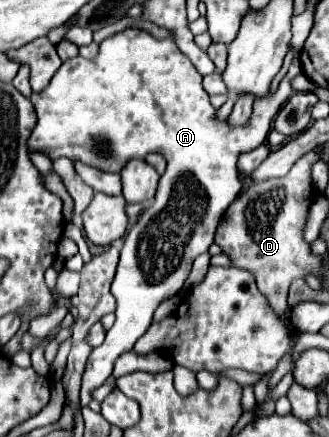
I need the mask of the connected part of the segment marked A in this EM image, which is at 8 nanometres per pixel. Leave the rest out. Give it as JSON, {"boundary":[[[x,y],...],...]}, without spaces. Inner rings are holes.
{"boundary":[[[125,29],[101,41],[99,53],[93,59],[83,59],[81,55],[63,61],[59,71],[51,77],[49,85],[41,93],[31,95],[31,103],[37,111],[37,125],[29,139],[29,149],[37,149],[47,153],[51,159],[69,157],[81,159],[101,171],[119,173],[129,159],[144,159],[149,153],[161,153],[167,161],[167,169],[159,179],[157,199],[153,199],[151,207],[143,211],[141,219],[129,229],[125,243],[121,247],[121,259],[117,265],[117,275],[111,285],[111,293],[117,299],[115,323],[107,331],[103,345],[95,347],[89,355],[87,369],[83,373],[81,387],[81,407],[87,407],[91,401],[91,393],[101,387],[113,371],[113,363],[119,355],[133,351],[135,341],[149,329],[153,321],[153,311],[165,299],[179,293],[183,287],[191,265],[197,255],[207,251],[207,235],[215,235],[217,223],[221,215],[231,205],[231,201],[241,191],[241,181],[237,173],[237,157],[245,149],[259,147],[269,133],[271,117],[279,111],[279,107],[289,99],[291,85],[289,79],[301,73],[301,65],[295,59],[289,67],[287,77],[279,83],[277,91],[265,99],[255,99],[253,115],[245,127],[233,127],[229,131],[227,121],[215,121],[215,109],[209,103],[209,95],[201,85],[201,75],[193,67],[187,55],[179,51],[175,41],[155,39],[151,33],[143,29]]]}

